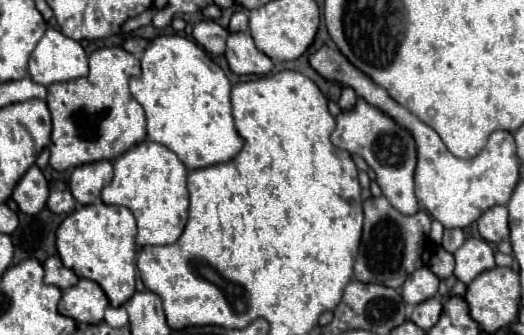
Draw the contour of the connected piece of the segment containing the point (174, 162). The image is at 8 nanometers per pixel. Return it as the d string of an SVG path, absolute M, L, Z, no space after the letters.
M142 139L114 161L114 179L102 189L102 201L108 205L128 207L138 223L136 243L144 245L170 245L174 243L188 221L188 169L180 159L160 143Z

